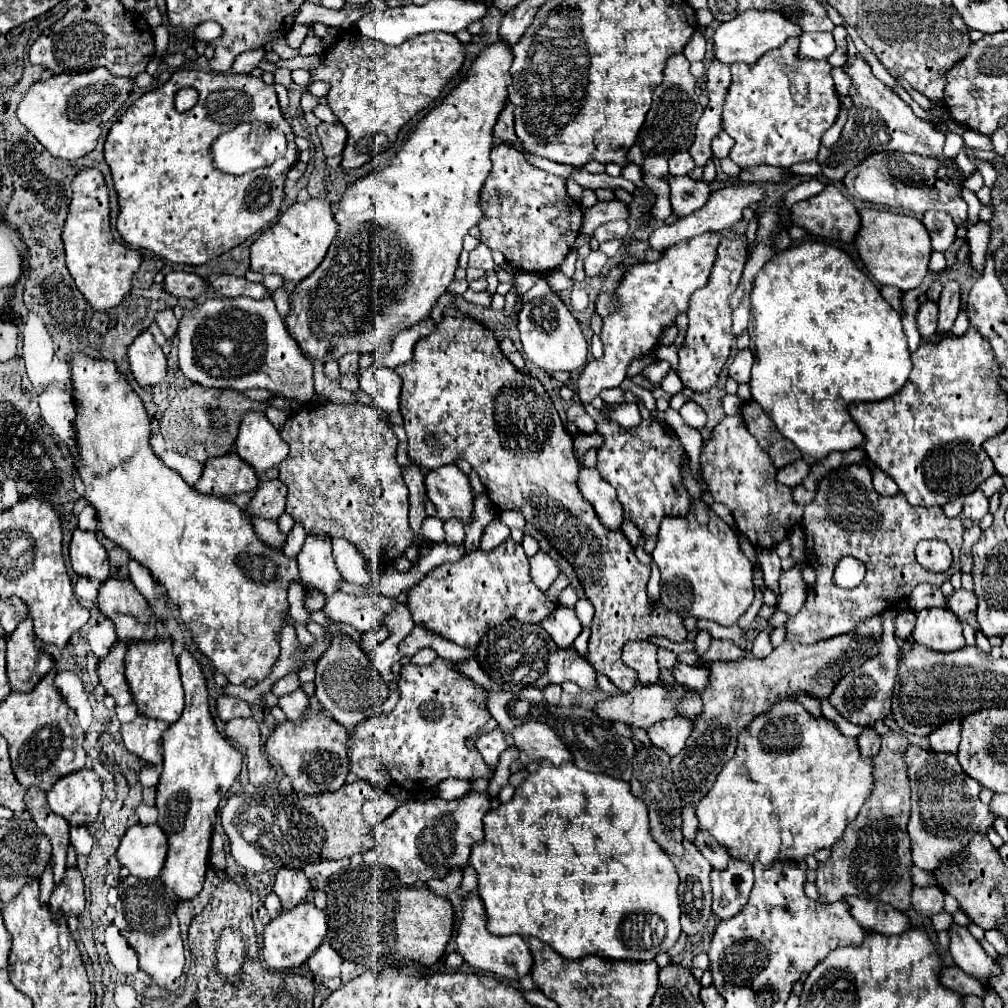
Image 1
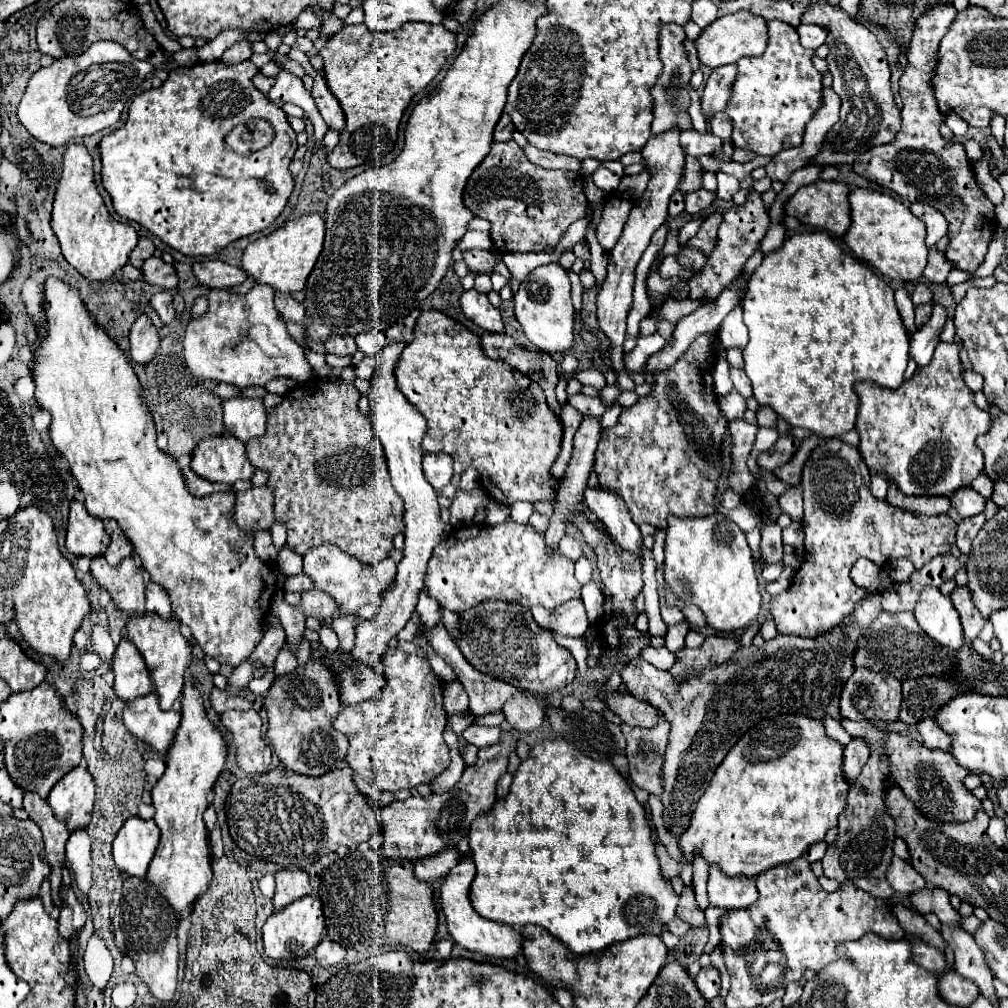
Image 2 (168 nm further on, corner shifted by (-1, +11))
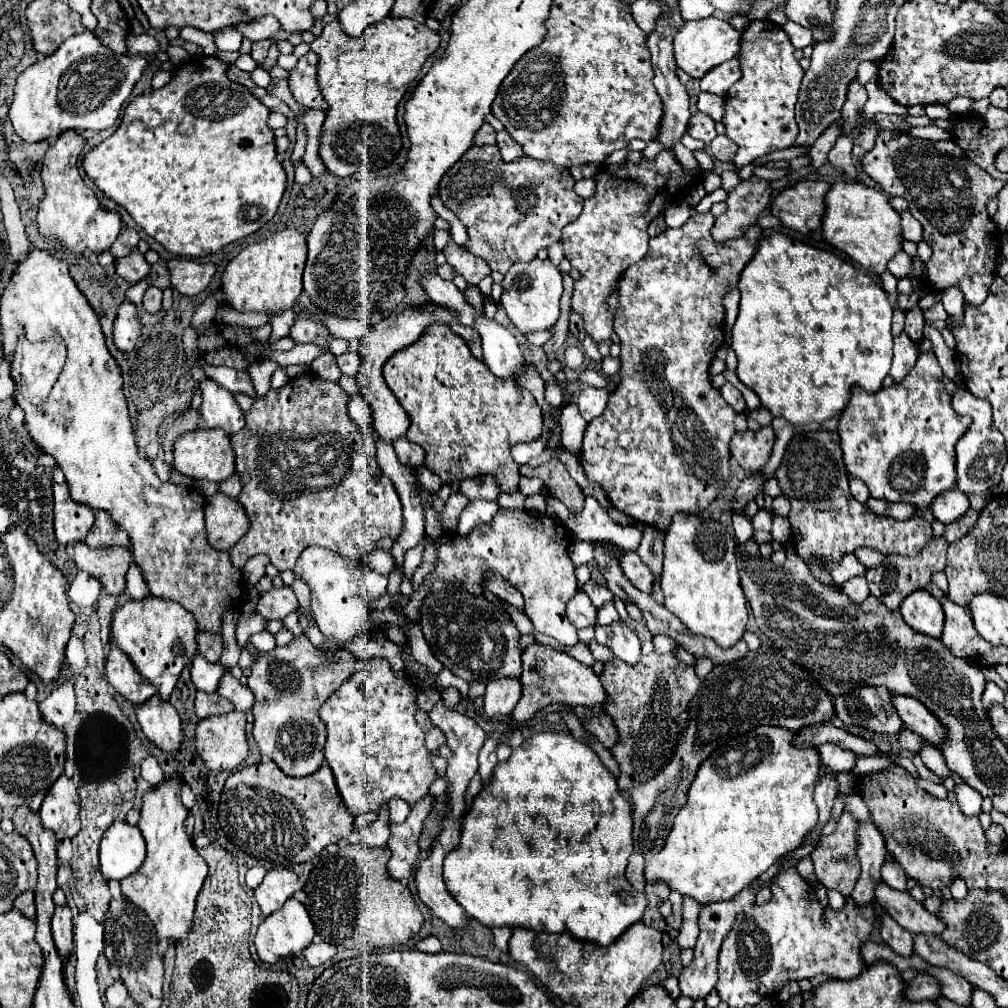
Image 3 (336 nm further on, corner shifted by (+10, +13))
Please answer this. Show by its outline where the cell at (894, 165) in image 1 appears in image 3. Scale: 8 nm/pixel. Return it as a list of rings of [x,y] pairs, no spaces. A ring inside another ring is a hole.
[[[881,131],[875,141],[875,147],[861,157],[861,165],[863,171],[873,181],[877,181],[885,193],[893,197],[905,197],[909,201],[911,213],[915,215],[915,219],[921,221],[923,239],[933,249],[933,255],[927,261],[927,289],[943,291],[951,285],[959,285],[967,303],[981,305],[997,273],[995,255],[1001,247],[1001,239],[997,237],[997,225],[991,223],[991,217],[987,213],[987,201],[997,195],[997,191],[1003,187],[1003,181],[993,179],[979,165],[975,165],[955,141],[917,139],[903,131]]]

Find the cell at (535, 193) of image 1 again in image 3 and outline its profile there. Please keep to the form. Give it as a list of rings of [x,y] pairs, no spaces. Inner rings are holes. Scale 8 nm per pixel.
[[[497,145],[485,147],[471,147],[445,175],[439,187],[439,195],[443,205],[453,211],[459,221],[467,227],[469,241],[465,245],[467,251],[487,261],[493,271],[507,273],[507,269],[517,261],[531,261],[535,259],[537,251],[543,247],[551,247],[561,239],[561,231],[565,225],[575,221],[581,215],[583,199],[573,193],[575,179],[571,177],[569,169],[557,167],[549,161],[537,161],[525,157],[521,161],[507,163],[501,159]]]

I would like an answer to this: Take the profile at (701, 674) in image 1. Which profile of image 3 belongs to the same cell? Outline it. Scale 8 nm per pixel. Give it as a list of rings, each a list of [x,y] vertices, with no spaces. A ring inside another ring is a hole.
[[[623,621],[605,625],[605,627],[597,627],[595,641],[609,647],[615,653],[615,657],[623,659],[625,663],[635,665],[641,659],[641,641]]]

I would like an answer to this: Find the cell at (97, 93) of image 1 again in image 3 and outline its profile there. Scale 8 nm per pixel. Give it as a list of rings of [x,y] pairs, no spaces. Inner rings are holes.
[[[91,29],[67,39],[53,55],[33,63],[17,77],[15,99],[9,107],[9,119],[15,133],[29,143],[37,143],[59,137],[67,129],[103,131],[113,127],[121,105],[139,81],[145,65],[147,61],[139,55],[115,55]]]

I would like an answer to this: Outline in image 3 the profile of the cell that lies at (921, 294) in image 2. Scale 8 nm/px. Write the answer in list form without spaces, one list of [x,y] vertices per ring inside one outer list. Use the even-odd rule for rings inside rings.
[[[899,293],[899,297],[897,297],[897,303],[899,303],[899,307],[903,309],[903,311],[909,311],[909,309],[913,309],[913,307],[917,307],[917,303],[919,303],[919,297],[915,295],[915,293]]]

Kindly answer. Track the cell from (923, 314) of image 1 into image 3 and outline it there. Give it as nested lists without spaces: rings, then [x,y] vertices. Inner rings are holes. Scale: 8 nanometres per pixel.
[[[919,307],[907,311],[905,333],[909,333],[911,339],[915,339],[917,343],[921,343],[921,339],[923,339],[923,325],[925,325],[925,317],[923,317],[923,311]]]

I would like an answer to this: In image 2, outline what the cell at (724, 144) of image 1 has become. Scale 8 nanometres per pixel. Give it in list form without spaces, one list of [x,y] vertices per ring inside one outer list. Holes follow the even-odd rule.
[[[714,113],[710,117],[710,129],[712,133],[716,133],[722,141],[730,141],[730,135],[732,135],[732,121],[726,113]]]

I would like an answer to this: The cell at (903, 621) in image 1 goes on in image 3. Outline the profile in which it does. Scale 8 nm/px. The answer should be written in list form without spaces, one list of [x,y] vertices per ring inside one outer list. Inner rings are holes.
[[[933,537],[929,547],[925,547],[925,551],[921,551],[921,555],[917,555],[917,559],[901,559],[901,555],[887,555],[885,563],[881,563],[881,567],[875,567],[875,569],[867,571],[867,583],[869,583],[871,595],[879,597],[891,611],[897,611],[901,601],[909,593],[913,593],[917,589],[923,589],[931,581],[931,575],[935,571],[945,569],[947,547],[949,547],[949,543],[945,543],[943,537],[941,539]]]

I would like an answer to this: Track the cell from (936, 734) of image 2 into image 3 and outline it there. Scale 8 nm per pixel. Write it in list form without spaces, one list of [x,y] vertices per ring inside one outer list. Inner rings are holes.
[[[903,727],[901,735],[899,735],[899,743],[901,743],[903,749],[907,749],[907,751],[911,751],[911,753],[921,753],[921,749],[923,749],[923,745],[925,745],[925,741],[923,741],[917,733],[909,731],[907,727]]]

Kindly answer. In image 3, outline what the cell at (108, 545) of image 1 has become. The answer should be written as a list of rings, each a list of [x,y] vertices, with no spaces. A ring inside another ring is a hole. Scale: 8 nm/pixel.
[[[97,511],[93,531],[89,531],[85,543],[91,549],[125,547],[125,545],[129,545],[129,535],[125,535],[125,531],[121,527],[117,527],[117,523],[113,523],[113,519],[107,511]]]

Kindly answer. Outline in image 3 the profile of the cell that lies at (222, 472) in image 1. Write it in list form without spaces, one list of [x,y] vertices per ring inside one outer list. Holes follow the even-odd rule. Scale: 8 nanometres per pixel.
[[[197,429],[191,433],[181,435],[175,441],[173,447],[175,459],[173,459],[173,467],[191,477],[191,479],[207,479],[207,481],[225,481],[235,473],[235,453],[231,447],[229,437],[225,435],[225,431],[213,431],[213,429]]]

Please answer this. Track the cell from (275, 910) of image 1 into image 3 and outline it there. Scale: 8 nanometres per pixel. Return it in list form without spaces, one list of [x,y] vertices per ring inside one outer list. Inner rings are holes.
[[[255,865],[255,867],[251,867],[251,869],[247,871],[245,883],[247,883],[247,887],[255,889],[255,887],[259,887],[259,885],[261,885],[263,877],[265,877],[265,869],[263,869],[263,867],[259,867],[259,865]]]

